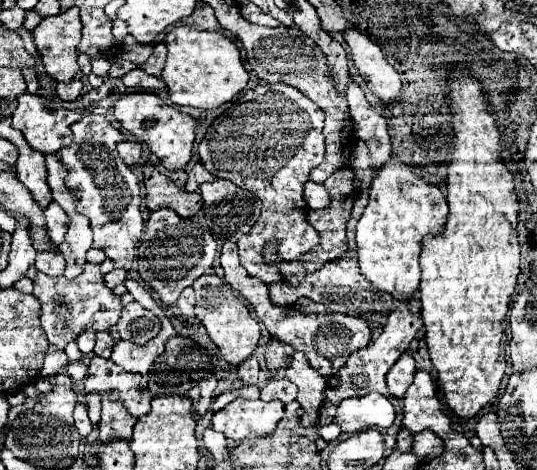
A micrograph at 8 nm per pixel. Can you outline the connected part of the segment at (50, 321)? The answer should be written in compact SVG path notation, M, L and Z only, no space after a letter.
M85 262L81 276L69 280L65 276L47 276L37 272L33 280L33 294L41 304L41 328L47 334L47 340L55 348L65 348L69 342L75 342L85 330L111 330L121 314L121 296L117 296L111 288L107 288L105 276L101 274L101 266L93 262Z

